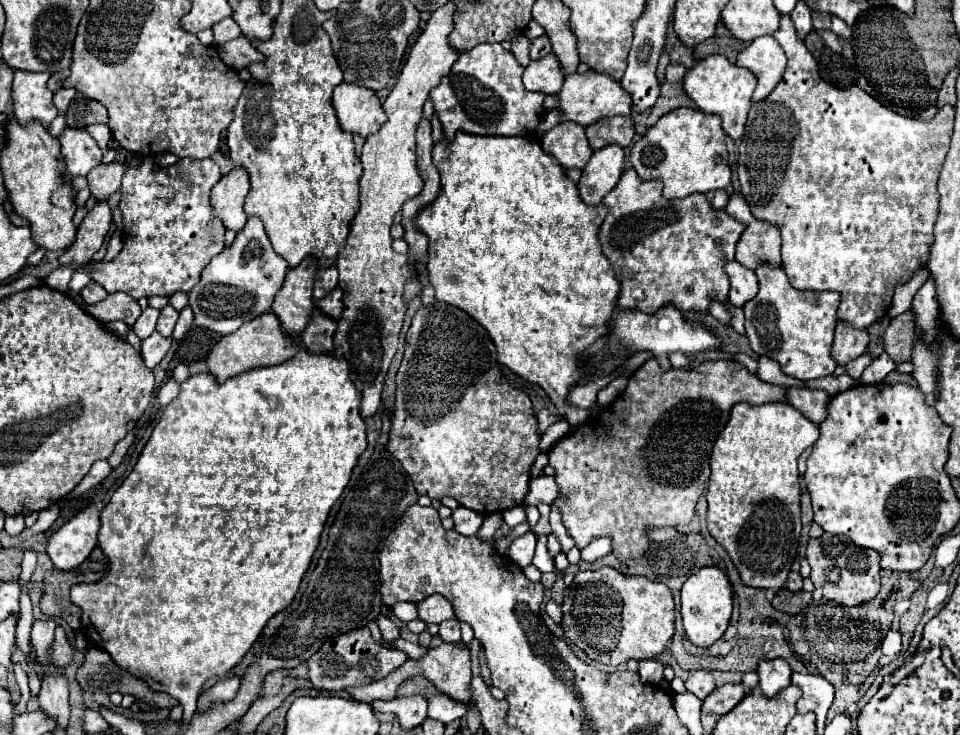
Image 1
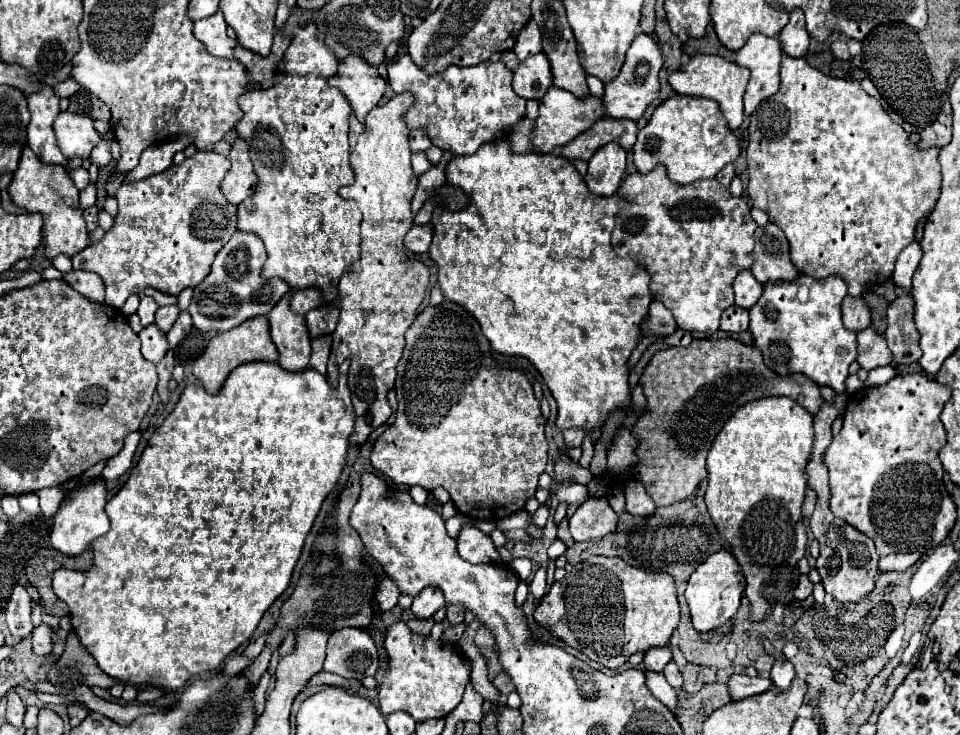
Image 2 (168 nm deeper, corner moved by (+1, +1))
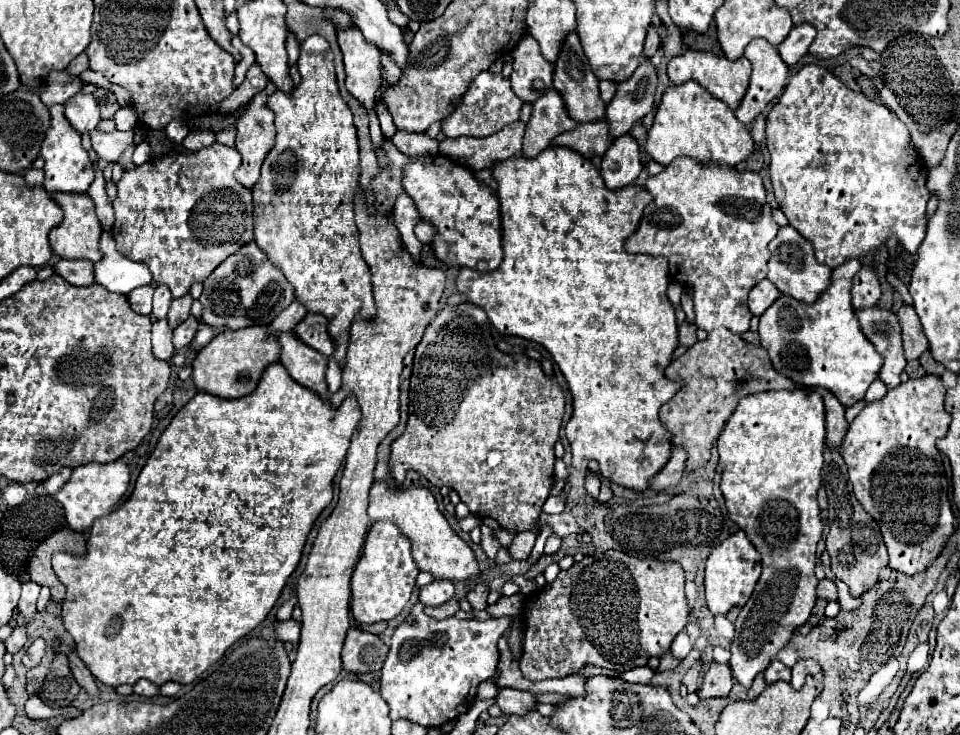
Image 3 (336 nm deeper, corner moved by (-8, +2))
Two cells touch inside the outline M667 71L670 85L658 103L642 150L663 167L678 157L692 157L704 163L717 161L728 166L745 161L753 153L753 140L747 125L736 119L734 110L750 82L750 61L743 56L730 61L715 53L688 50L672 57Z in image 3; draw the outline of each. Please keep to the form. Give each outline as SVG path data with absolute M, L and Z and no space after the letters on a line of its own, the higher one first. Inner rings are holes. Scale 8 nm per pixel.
M688 50L681 55L672 57L668 61L667 74L670 77L671 84L682 84L686 81L694 80L699 85L702 85L703 89L708 90L713 97L723 101L735 110L738 107L739 101L742 96L745 95L747 86L750 82L750 74L752 72L752 65L746 57L740 57L735 61L726 59L726 56L717 55L715 53L699 50Z
M694 80L682 84L670 83L657 107L642 150L663 167L672 164L678 157L735 166L753 153L753 140L747 125L736 119L734 110L726 103L713 97Z

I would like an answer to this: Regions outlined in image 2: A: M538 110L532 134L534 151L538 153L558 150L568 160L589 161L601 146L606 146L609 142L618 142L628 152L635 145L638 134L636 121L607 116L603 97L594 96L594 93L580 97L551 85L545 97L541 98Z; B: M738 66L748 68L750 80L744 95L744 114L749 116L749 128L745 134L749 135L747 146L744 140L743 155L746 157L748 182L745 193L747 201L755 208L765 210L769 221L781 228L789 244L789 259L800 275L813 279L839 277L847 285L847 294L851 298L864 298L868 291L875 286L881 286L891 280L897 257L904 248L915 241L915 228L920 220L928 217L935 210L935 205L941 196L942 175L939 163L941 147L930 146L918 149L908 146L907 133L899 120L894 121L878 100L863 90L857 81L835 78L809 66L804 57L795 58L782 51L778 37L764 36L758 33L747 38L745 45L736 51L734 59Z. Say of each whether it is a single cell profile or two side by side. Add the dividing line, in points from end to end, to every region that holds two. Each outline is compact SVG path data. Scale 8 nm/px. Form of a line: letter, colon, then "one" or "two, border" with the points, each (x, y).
A: two, border (605, 115), (581, 132), (558, 150)
B: two, border (782, 51), (780, 54), (778, 89), (775, 93), (766, 97), (749, 116)

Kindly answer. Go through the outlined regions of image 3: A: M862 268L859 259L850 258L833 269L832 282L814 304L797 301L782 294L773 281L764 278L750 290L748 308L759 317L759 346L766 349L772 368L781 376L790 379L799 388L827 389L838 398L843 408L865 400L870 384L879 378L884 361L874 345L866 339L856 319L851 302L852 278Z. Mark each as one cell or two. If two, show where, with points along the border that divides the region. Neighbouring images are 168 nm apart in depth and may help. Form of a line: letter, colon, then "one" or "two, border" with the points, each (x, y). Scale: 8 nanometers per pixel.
A: two, border (783, 294), (771, 305), (759, 317)

